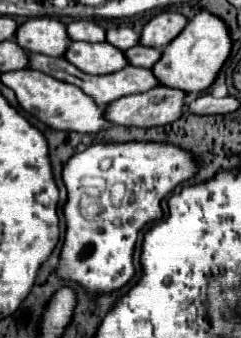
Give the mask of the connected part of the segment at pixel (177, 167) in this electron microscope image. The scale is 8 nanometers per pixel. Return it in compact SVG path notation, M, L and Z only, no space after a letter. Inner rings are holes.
M127 142L127 144L93 144L85 152L75 154L63 168L67 186L67 234L61 252L59 274L85 286L91 294L111 292L125 286L133 270L133 248L139 230L161 218L161 198L165 198L179 182L189 180L197 172L193 158L173 144ZM113 184L125 184L119 206L111 202Z

